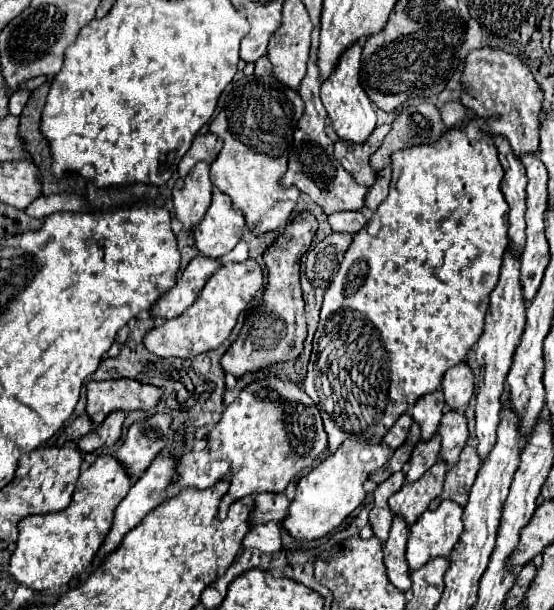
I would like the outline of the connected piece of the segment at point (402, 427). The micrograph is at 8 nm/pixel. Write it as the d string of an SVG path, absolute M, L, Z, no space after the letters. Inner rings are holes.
M402 414L396 420L396 424L388 430L388 434L382 438L382 442L386 446L346 440L332 456L328 456L320 466L310 470L298 482L296 496L288 508L288 516L282 520L282 526L288 530L288 534L302 542L302 540L322 538L328 532L332 532L334 528L338 528L344 522L344 518L362 504L362 500L366 496L362 484L366 482L368 474L374 472L376 468L384 466L390 460L394 450L406 440L410 426L412 426L412 416ZM388 446L392 446L392 448L388 448Z

